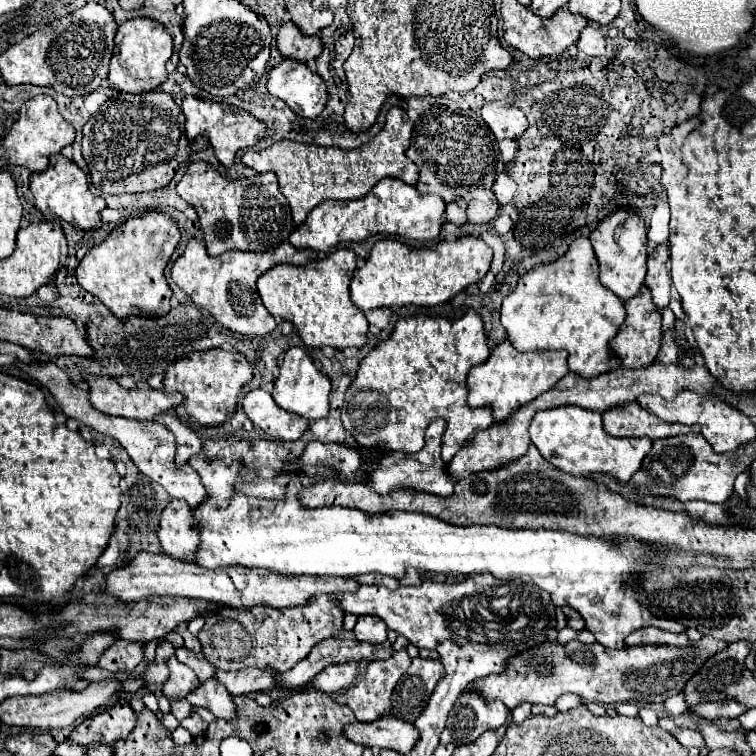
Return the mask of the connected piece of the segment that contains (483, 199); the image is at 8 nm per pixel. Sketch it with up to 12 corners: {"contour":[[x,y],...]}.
{"contour":[[474,189],[468,201],[470,223],[490,223],[498,201],[488,189]]}

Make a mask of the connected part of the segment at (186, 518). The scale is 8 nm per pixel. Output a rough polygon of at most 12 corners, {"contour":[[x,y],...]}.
{"contour":[[172,499],[158,529],[164,551],[184,559],[200,547],[186,501]]}

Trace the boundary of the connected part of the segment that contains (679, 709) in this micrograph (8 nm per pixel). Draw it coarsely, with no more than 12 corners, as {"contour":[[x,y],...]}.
{"contour":[[684,693],[664,703],[670,717],[686,713]]}

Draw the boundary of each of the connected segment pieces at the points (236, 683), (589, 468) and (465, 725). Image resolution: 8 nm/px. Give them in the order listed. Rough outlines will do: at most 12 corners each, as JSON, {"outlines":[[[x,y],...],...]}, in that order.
{"outlines":[[[256,667],[214,671],[230,695],[268,691],[274,673]],[[538,411],[530,439],[576,477],[624,483],[652,441],[610,437],[600,413]],[[462,693],[440,743],[468,745],[506,723],[508,707]]]}

